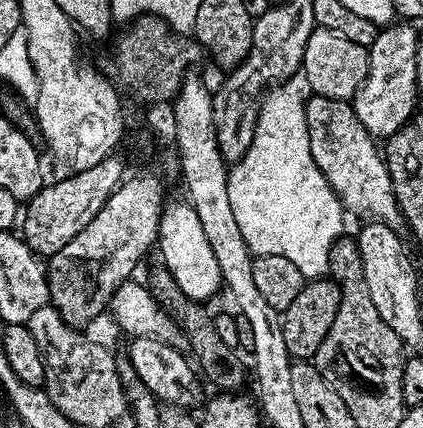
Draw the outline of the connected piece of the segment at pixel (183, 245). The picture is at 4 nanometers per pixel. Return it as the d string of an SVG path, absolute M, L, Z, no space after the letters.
M170 200L161 213L161 231L159 234L160 264L175 279L181 291L189 294L193 301L208 302L208 297L215 296L219 289L219 263L215 259L215 251L207 243L207 235L202 231L199 215L195 215L188 200Z

